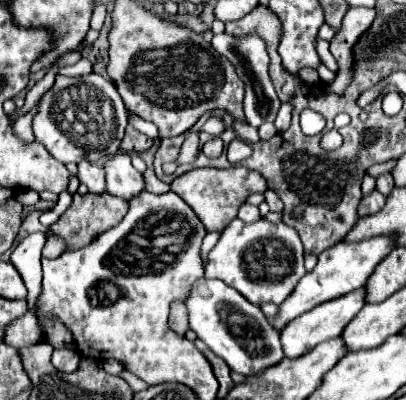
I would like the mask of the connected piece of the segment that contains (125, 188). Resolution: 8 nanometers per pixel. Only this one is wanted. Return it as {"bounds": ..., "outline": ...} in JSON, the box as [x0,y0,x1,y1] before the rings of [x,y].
{"bounds":[104,152,144,200],"outline":[[[118,152],[104,164],[106,168],[106,190],[124,200],[136,198],[144,190],[144,176],[132,166],[130,156]]]}

